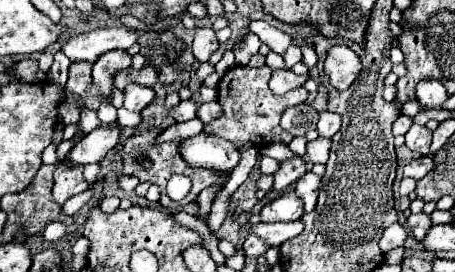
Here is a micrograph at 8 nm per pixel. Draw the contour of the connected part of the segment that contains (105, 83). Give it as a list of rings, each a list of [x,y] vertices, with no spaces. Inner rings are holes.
[[[114,51],[114,53],[104,53],[92,69],[94,85],[98,87],[100,95],[104,101],[112,103],[112,83],[114,83],[114,73],[131,66],[131,56],[126,51]]]

